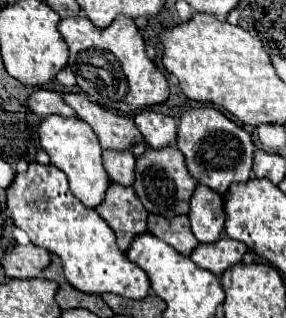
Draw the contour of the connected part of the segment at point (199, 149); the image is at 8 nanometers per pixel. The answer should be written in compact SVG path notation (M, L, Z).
M213 107L187 109L183 113L177 133L177 147L185 155L189 173L199 183L205 183L207 187L221 195L227 193L231 183L245 183L251 177L255 153L251 135Z

